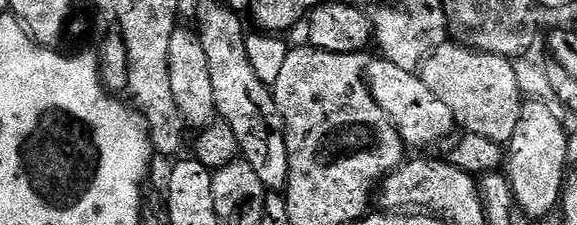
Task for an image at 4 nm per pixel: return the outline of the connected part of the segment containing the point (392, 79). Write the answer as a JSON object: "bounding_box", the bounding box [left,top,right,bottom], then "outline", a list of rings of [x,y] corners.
{"bounding_box":[368,59,457,146],"outline":[[[385,59],[377,60],[373,60],[368,67],[368,88],[371,89],[372,98],[376,100],[378,107],[398,131],[405,146],[436,145],[443,137],[451,138],[452,129],[455,130],[457,124],[450,107],[446,107],[446,103],[442,103],[442,99],[438,99],[434,91],[430,91],[430,87],[426,87],[426,83],[416,73],[404,71]]]}

